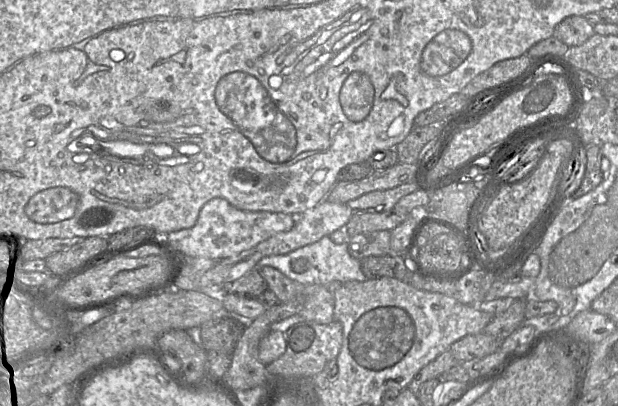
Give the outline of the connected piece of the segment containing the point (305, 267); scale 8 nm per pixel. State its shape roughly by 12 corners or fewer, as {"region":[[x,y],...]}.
{"region":[[334,231],[288,254],[262,258],[302,284],[334,290],[368,279],[350,255],[348,234]]}

